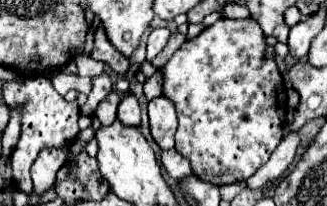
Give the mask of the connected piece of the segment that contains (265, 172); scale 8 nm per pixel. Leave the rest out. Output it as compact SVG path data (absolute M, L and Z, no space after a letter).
M295 131L287 133L281 139L281 145L273 151L271 159L253 175L247 179L247 187L249 189L261 189L265 185L269 185L273 179L283 177L283 173L287 171L287 167L291 165L291 161L297 155L297 147L299 147L299 137Z

